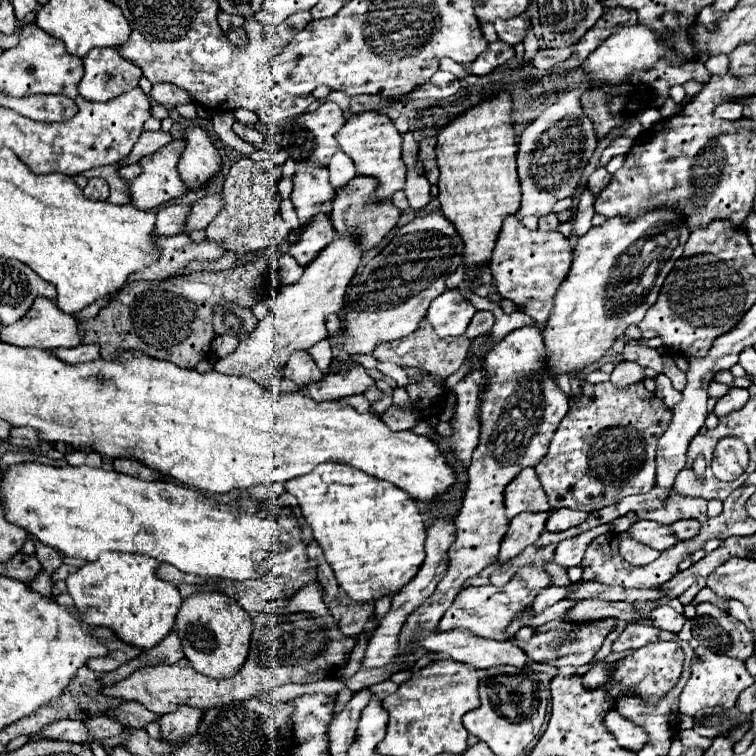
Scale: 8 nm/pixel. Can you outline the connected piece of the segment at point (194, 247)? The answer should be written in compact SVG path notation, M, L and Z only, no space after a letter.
M178 234L178 236L170 236L170 238L156 238L156 246L162 248L160 260L140 272L134 272L128 278L128 282L172 278L172 276L178 276L180 270L190 260L214 260L226 252L222 246L218 246L210 240L194 244L186 234Z

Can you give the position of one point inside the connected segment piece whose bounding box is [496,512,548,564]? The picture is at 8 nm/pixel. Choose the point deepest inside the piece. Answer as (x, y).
(524, 530)

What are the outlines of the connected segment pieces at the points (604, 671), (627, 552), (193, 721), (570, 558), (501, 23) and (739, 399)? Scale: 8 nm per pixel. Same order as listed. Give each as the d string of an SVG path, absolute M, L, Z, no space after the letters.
M596 663L592 668L581 677L583 684L586 688L597 688L598 686L607 684L610 682L612 676L614 663Z
M624 538L620 542L620 554L626 562L630 562L634 566L646 566L660 556L658 550L646 546L646 544L640 544L638 540L632 540L632 538Z
M180 706L176 712L164 714L158 720L162 740L172 746L180 746L188 738L192 738L192 734L198 732L200 720L202 720L202 712L198 708L188 708L188 706Z
M606 524L606 526L596 526L596 528L592 528L592 530L584 532L584 534L580 534L580 536L576 536L576 538L570 538L570 540L560 542L558 548L556 548L554 560L556 560L560 566L566 566L566 568L578 566L578 564L582 562L582 558L584 558L584 552L586 552L588 544L590 544L596 536L610 532L610 528L612 528L612 526L608 526L608 524Z
M518 16L518 18L512 18L512 20L496 20L494 26L496 26L500 40L514 46L518 42L524 42L524 32L530 28L530 18Z
M733 388L724 398L718 400L718 404L716 404L716 408L714 408L714 414L716 414L718 418L722 418L722 416L726 416L726 414L738 410L738 408L742 408L748 398L750 398L750 395L747 389Z

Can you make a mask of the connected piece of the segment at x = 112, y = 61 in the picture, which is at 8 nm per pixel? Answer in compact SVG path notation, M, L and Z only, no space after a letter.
M94 48L84 58L84 78L80 80L80 96L86 100L106 102L138 86L142 70L124 60L118 48Z

